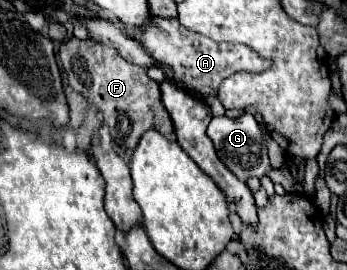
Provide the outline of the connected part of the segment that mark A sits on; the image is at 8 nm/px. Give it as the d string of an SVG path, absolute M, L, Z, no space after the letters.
M155 18L149 26L145 28L137 28L137 32L133 28L127 28L131 36L139 38L139 42L153 54L153 58L157 62L169 64L175 72L175 78L179 82L185 82L187 86L195 88L199 94L203 96L215 96L219 84L239 72L239 70L247 70L247 72L259 72L259 70L267 70L269 62L259 58L259 54L255 54L255 50L251 50L249 46L243 44L227 44L227 42L211 42L209 38L203 38L201 34L195 34L187 28L183 28L177 20L167 20L167 18Z

